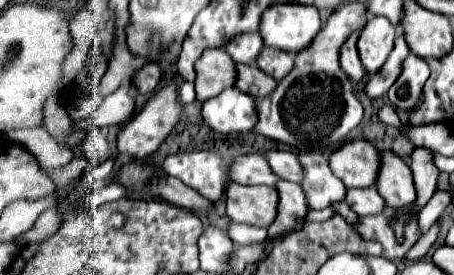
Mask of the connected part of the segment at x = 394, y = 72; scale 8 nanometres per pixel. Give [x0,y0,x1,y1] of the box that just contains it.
[366,26,410,100]

